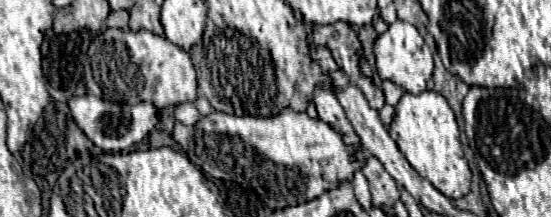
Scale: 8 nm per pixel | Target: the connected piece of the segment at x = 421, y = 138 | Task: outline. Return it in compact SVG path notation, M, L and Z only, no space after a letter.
M424 90L420 94L404 94L396 106L396 116L390 124L390 136L398 144L404 158L410 166L436 190L444 196L458 200L470 192L472 172L468 168L468 160L464 158L460 144L460 130L454 118L454 112L448 100L432 90Z

